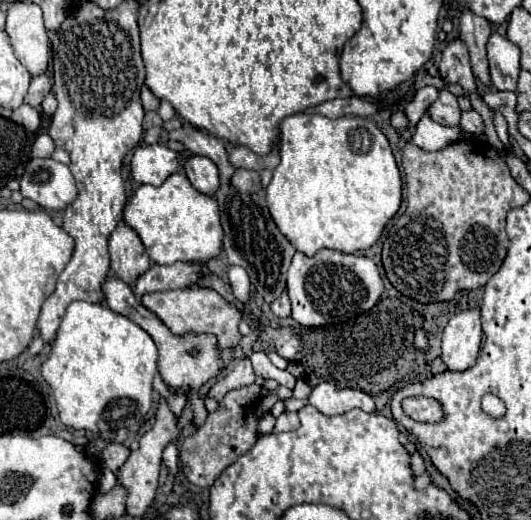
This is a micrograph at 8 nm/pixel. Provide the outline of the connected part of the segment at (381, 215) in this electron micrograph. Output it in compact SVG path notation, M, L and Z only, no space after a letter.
M292 114L284 118L280 126L280 164L266 188L266 204L278 230L298 252L314 256L322 248L346 254L368 250L378 242L384 226L398 212L400 202L400 172L386 136L374 122L358 116L330 120L322 114Z

